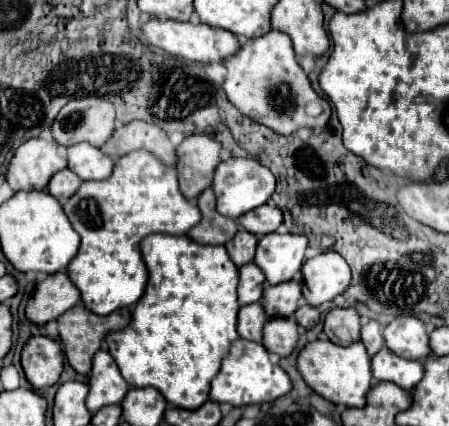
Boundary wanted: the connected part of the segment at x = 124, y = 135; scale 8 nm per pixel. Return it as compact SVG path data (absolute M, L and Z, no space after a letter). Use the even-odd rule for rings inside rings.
M131 121L115 129L113 137L101 149L111 159L119 159L135 149L147 149L155 153L159 159L163 159L167 165L177 163L177 153L167 133L161 127L145 121Z

